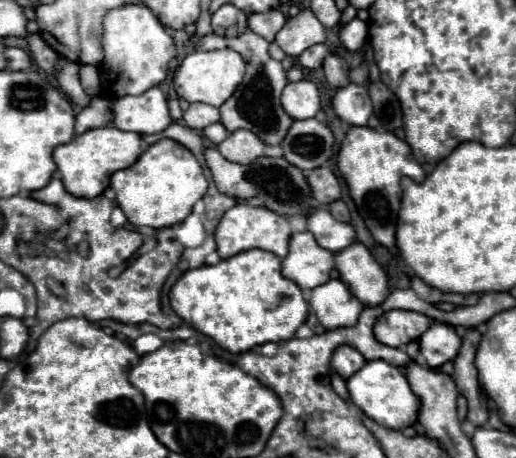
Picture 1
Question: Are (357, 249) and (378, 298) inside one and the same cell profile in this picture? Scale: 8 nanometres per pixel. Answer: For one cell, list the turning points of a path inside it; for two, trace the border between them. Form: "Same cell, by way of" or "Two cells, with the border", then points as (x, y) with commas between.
Same cell, by way of (374, 272)

